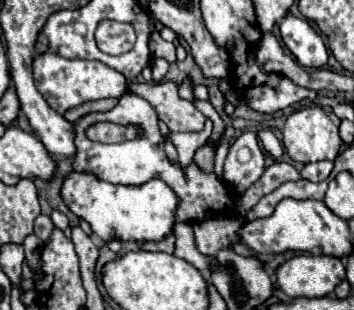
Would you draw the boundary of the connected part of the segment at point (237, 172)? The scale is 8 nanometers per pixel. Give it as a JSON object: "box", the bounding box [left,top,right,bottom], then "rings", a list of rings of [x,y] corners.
{"box":[224,131,264,193],"rings":[[[244,131],[230,147],[224,163],[224,179],[236,191],[242,193],[254,185],[264,173],[264,155],[258,145],[258,137],[252,131]]]}

